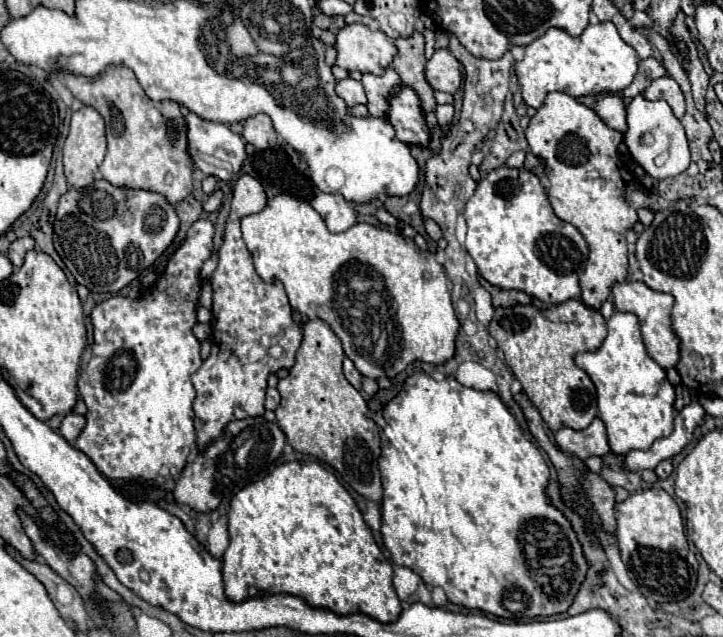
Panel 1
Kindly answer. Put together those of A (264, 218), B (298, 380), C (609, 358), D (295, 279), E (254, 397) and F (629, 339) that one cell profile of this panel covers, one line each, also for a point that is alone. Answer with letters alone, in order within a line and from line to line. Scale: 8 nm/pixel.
A D
B
C F
E

